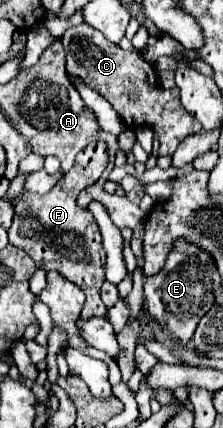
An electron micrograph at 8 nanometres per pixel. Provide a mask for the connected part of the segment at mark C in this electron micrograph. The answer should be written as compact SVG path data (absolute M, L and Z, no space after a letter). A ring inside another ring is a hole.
M88 23L66 29L62 35L62 45L66 49L68 75L78 75L88 87L96 89L104 99L108 99L128 129L150 127L160 141L160 155L174 155L176 147L188 135L194 135L202 129L200 123L188 111L184 111L178 87L160 87L154 65L148 63L142 53L120 49L100 31L88 27Z

